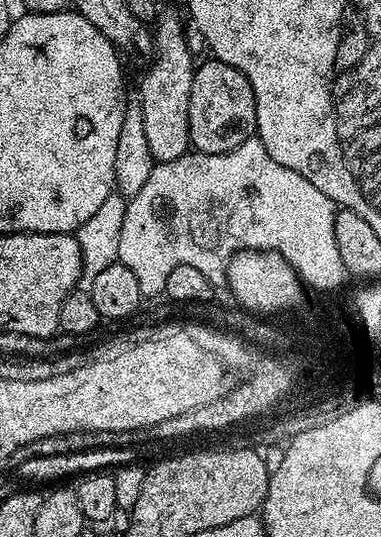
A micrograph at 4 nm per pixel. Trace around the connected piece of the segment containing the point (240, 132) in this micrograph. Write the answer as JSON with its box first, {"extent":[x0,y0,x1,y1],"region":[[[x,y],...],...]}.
{"extent":[190,60,256,154],"region":[[[219,60],[199,63],[190,88],[190,146],[198,154],[221,154],[256,134],[256,97],[238,68]]]}

